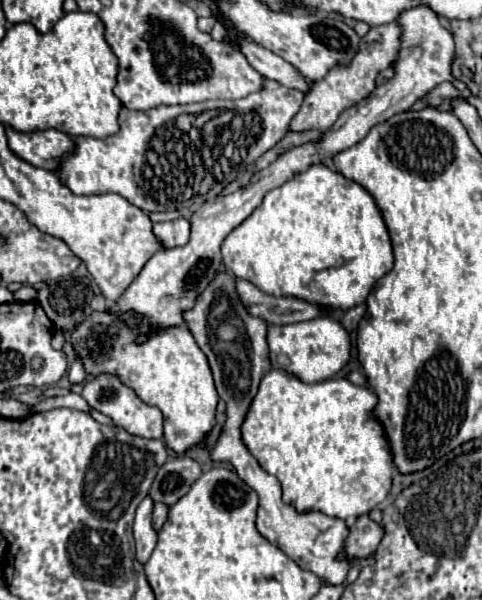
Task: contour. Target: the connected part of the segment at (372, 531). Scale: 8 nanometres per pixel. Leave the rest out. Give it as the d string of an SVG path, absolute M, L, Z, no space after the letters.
M362 515L350 525L348 539L344 543L344 549L338 553L338 559L366 559L370 553L376 551L378 543L382 539L382 527L374 523L368 515Z

